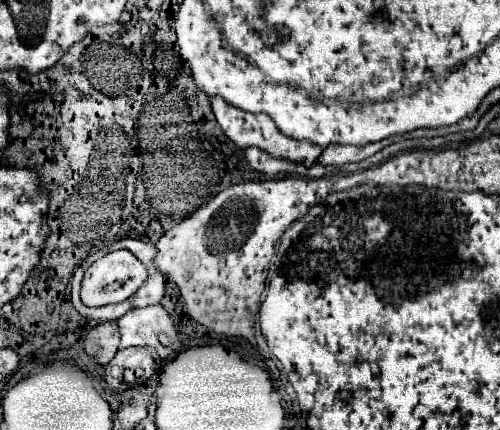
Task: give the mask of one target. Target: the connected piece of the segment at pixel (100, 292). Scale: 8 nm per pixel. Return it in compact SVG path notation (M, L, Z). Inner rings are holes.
M119 249L119 251L113 251L101 257L87 269L83 283L81 283L81 301L87 307L103 307L109 303L121 303L127 297L131 297L145 281L147 281L145 265L131 251Z

